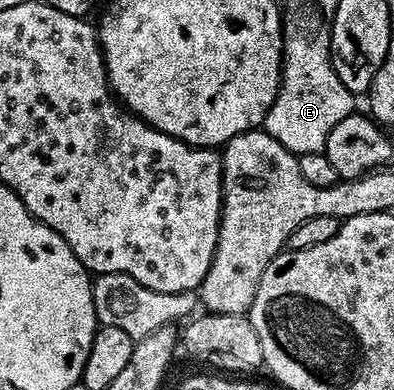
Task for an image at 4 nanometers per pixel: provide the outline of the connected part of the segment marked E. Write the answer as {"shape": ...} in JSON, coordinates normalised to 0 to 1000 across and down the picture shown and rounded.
{"shape":[[[728,44],[716,59],[716,203],[706,208],[701,256],[670,305],[680,349],[711,359],[749,400],[815,395],[827,379],[832,338],[901,290],[898,262],[904,246],[863,215],[863,195],[843,174],[835,105],[807,108],[805,51]]]}

